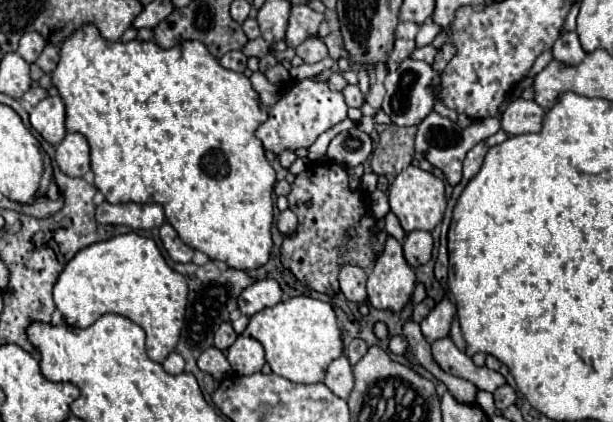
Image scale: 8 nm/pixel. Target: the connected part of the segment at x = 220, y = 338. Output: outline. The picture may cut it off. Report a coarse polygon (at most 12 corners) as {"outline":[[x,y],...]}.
{"outline":[[231,323],[215,331],[215,347],[227,351],[235,343],[237,333]]}

